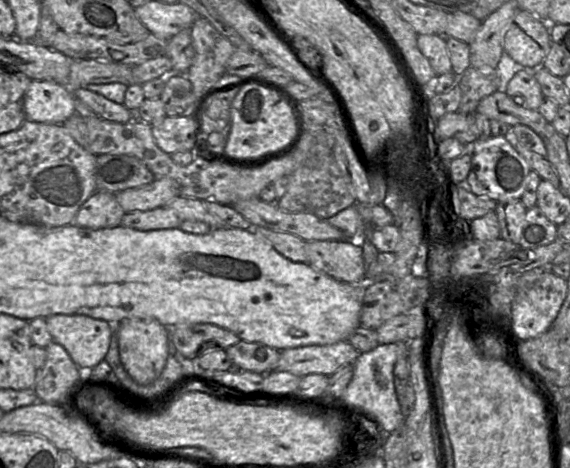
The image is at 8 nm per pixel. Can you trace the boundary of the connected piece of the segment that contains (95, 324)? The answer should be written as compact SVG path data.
M55 314L43 318L53 341L64 347L81 370L91 370L105 358L114 324L85 315Z

